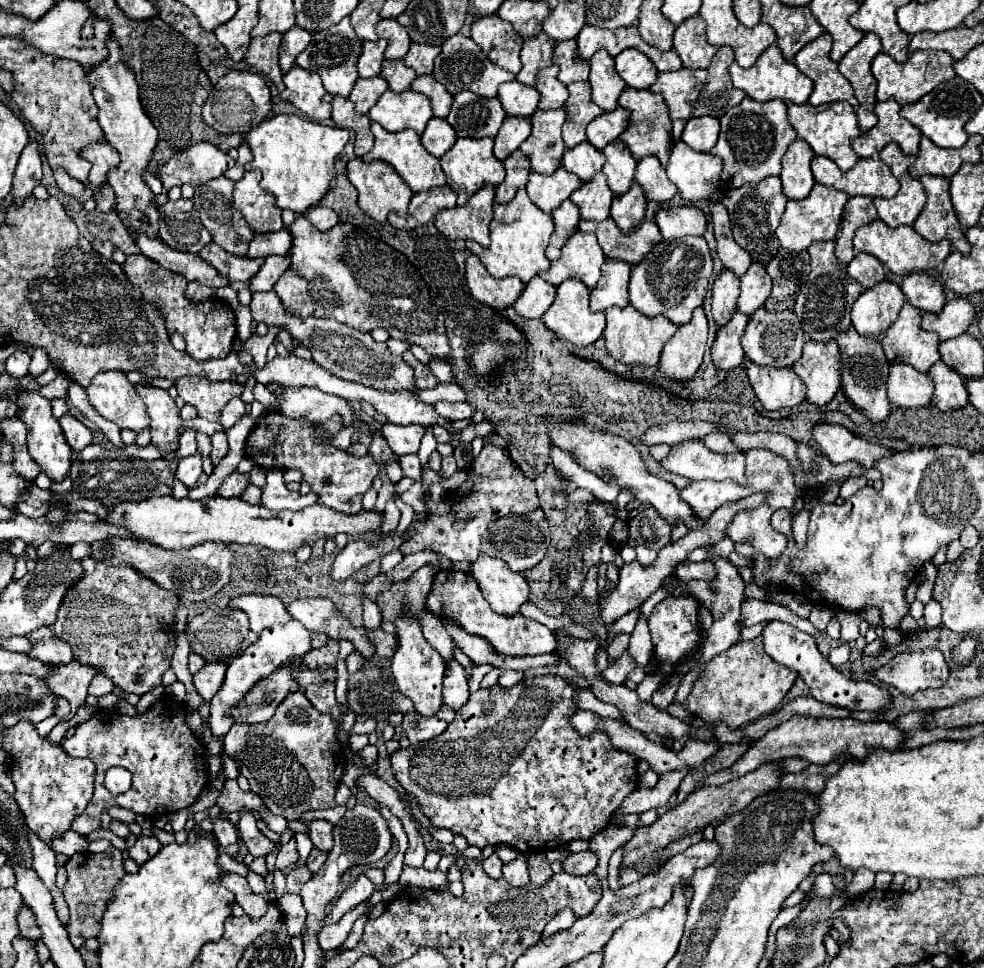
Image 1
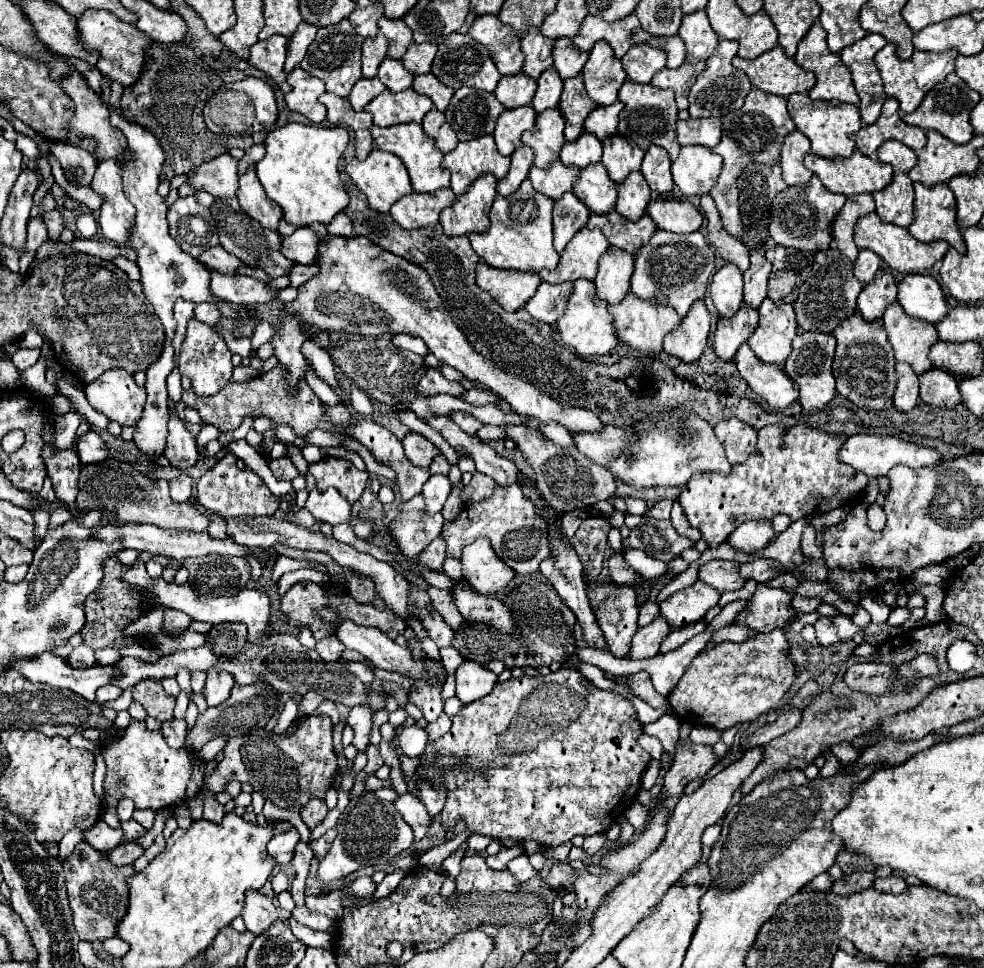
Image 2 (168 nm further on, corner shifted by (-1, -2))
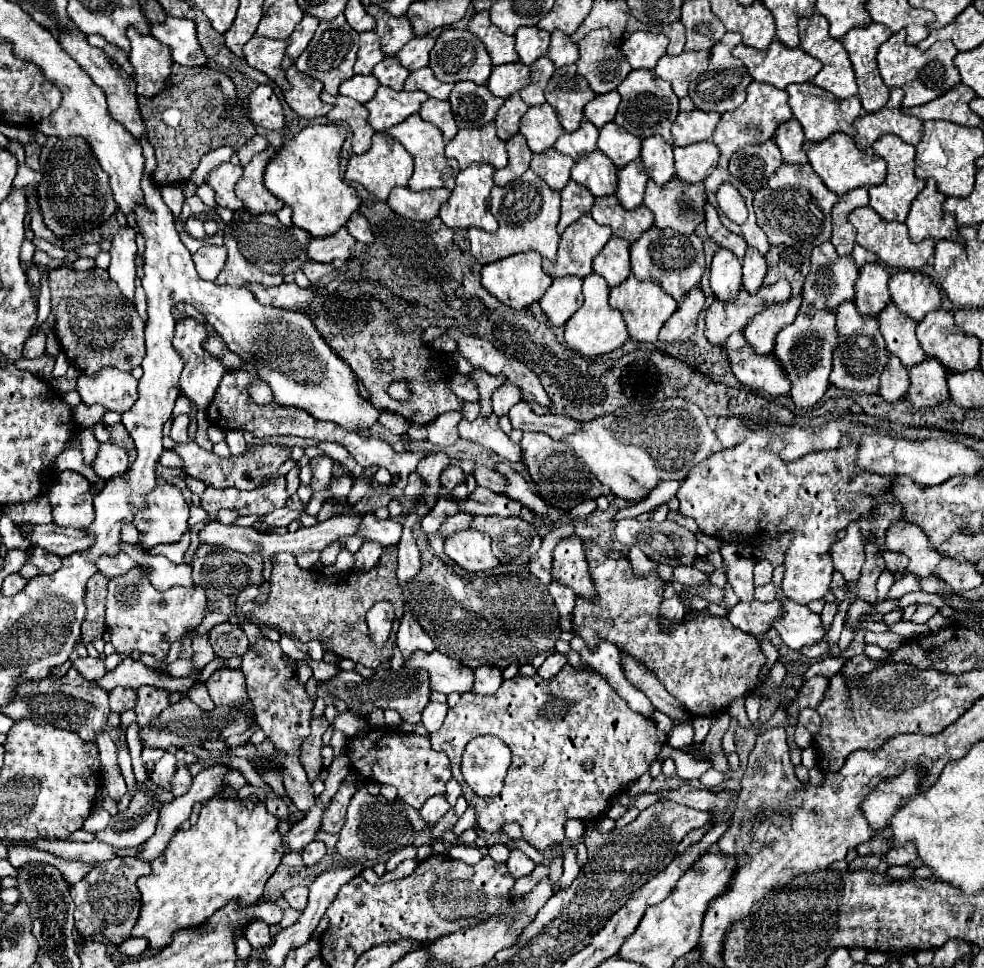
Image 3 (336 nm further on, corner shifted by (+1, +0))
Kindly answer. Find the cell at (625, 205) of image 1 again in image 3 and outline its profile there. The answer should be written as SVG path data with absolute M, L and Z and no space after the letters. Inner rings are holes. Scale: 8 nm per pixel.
M640 158L632 160L628 166L618 170L616 198L626 210L640 206L642 200L644 200L644 188L646 188L646 182L648 182L648 176L644 172L646 170L644 170Z

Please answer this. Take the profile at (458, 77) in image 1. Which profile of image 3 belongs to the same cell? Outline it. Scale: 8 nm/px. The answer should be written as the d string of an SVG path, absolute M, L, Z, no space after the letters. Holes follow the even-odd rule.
M446 28L440 32L440 36L436 38L436 44L430 52L430 68L440 82L456 84L460 80L472 80L474 84L486 84L486 80L492 72L492 60L490 60L490 54L486 52L484 44L480 42L480 38L476 38L472 32Z

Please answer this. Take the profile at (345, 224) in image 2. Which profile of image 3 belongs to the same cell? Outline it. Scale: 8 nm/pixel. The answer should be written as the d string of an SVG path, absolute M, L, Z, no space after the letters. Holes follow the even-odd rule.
M354 214L354 216L346 222L346 230L348 230L348 234L350 234L354 240L358 240L358 242L362 242L362 244L370 244L370 242L372 242L370 224L368 224L368 220L366 220L364 216L360 216L360 214Z

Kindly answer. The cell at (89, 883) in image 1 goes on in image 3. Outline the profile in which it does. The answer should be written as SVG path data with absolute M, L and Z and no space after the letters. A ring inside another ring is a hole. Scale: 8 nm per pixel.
M114 858L108 862L100 862L96 864L78 884L70 886L70 894L72 900L76 904L76 912L74 912L74 920L76 920L76 930L82 938L90 938L90 936L104 936L106 940L110 940L112 944L120 944L130 936L132 926L136 924L138 918L138 910L140 910L140 892L136 888L136 878L138 876L146 876L150 874L150 864L140 860L140 858Z

